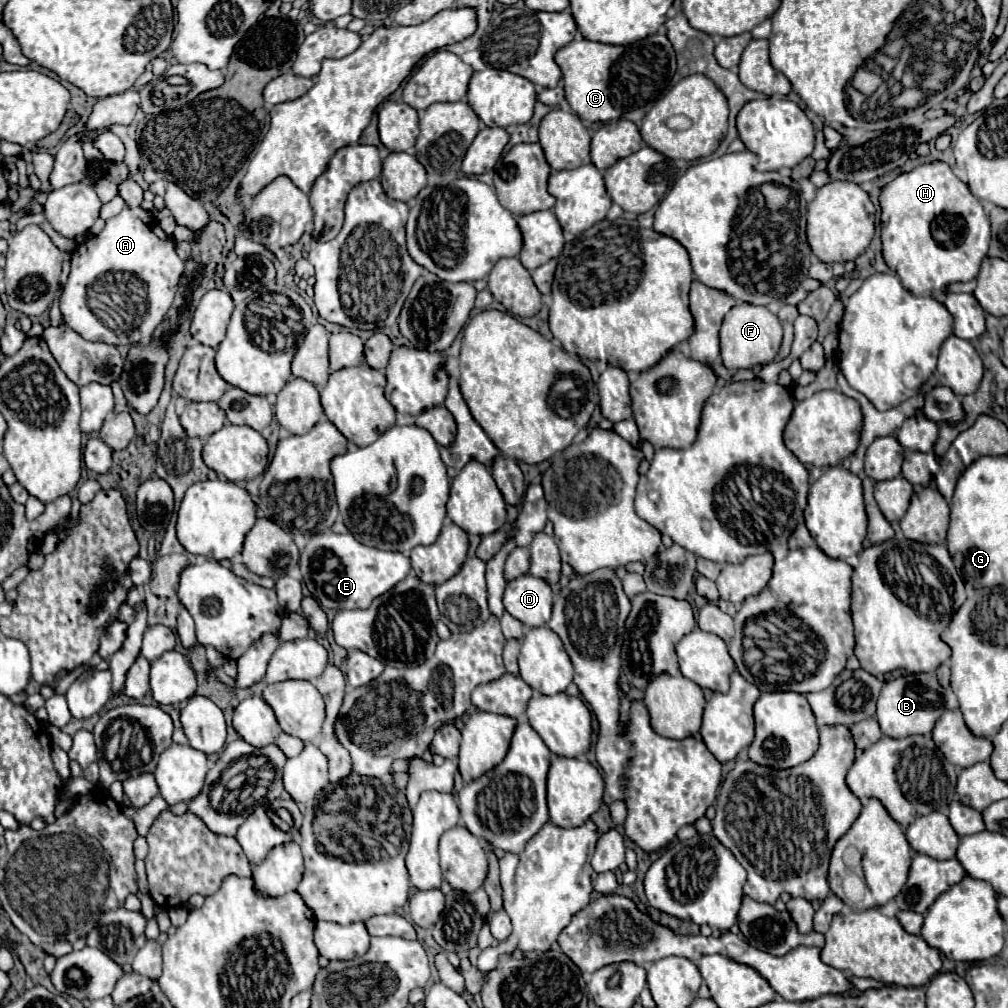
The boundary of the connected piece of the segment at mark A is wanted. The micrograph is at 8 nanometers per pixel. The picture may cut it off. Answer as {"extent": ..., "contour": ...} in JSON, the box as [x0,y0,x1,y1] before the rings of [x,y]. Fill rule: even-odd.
{"extent":[61,207,183,345],"contour":[[[125,207],[119,215],[105,221],[105,227],[99,235],[93,235],[75,247],[71,255],[71,273],[61,297],[63,323],[87,341],[131,345],[149,339],[173,303],[181,273],[183,273],[183,259],[175,251],[173,237],[167,235],[159,227],[157,219],[143,207],[135,209]],[[115,271],[121,273],[113,275],[113,281],[119,289],[117,293],[125,301],[123,309],[137,309],[137,317],[133,319],[131,327],[129,329],[121,327],[121,331],[119,329],[113,331],[109,325],[103,323],[101,317],[93,313],[87,295],[87,289],[93,285],[97,285],[99,295],[107,295],[111,283],[101,283],[101,281],[107,277],[107,273]]]}

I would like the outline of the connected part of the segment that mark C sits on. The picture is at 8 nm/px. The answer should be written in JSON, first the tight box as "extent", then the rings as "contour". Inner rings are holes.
{"extent":[555,35,675,123],"contour":[[[649,35],[647,41],[631,45],[605,45],[589,39],[571,41],[555,55],[563,71],[563,87],[571,109],[585,121],[605,123],[621,119],[627,111],[655,103],[667,93],[675,73],[675,51],[667,35]]]}

